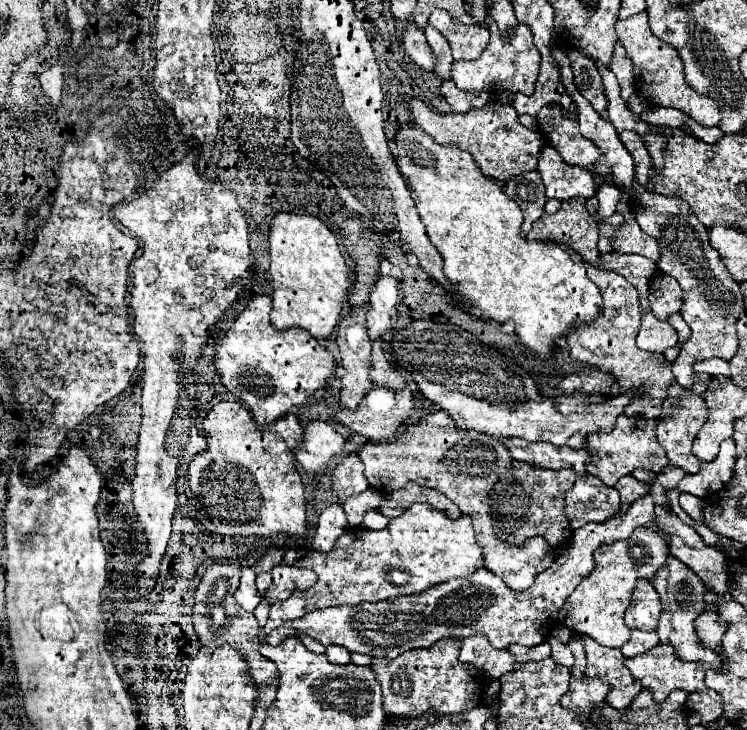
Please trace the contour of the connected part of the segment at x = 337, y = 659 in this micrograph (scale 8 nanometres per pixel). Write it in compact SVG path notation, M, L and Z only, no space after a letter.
M339 645L327 647L327 653L325 653L325 655L327 655L327 659L329 659L331 663L335 663L335 665L345 665L345 663L351 661L347 649L339 649Z

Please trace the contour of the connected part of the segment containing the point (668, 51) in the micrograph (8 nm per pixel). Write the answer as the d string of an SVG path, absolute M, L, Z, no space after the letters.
M641 11L635 17L623 19L615 23L615 31L619 41L623 43L623 47L627 49L627 55L631 57L633 65L635 65L635 87L637 93L647 99L651 105L661 105L661 107L675 107L683 113L687 113L689 117L693 117L699 125L703 127L717 127L721 121L721 113L719 107L715 105L715 101L711 97L699 95L695 89L691 89L685 83L685 73L683 73L683 61L679 57L679 53L667 45L665 41L657 39L647 23L647 13Z

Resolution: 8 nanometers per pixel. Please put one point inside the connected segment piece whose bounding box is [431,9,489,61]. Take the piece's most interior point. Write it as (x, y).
(467, 42)

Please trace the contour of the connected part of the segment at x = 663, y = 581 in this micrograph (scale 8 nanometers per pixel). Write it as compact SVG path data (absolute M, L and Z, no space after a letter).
M667 555L665 565L651 577L651 585L655 587L655 591L659 593L661 603L663 603L663 613L661 613L659 627L657 627L659 639L663 643L669 641L683 661L707 663L709 667L717 669L721 665L721 657L717 653L713 653L711 649L707 651L707 647L703 647L703 643L699 641L695 627L693 627L695 617L699 613L703 613L703 609L705 609L705 603L703 603L705 585L703 585L703 581L691 569L687 569L687 565L683 565L677 557Z

